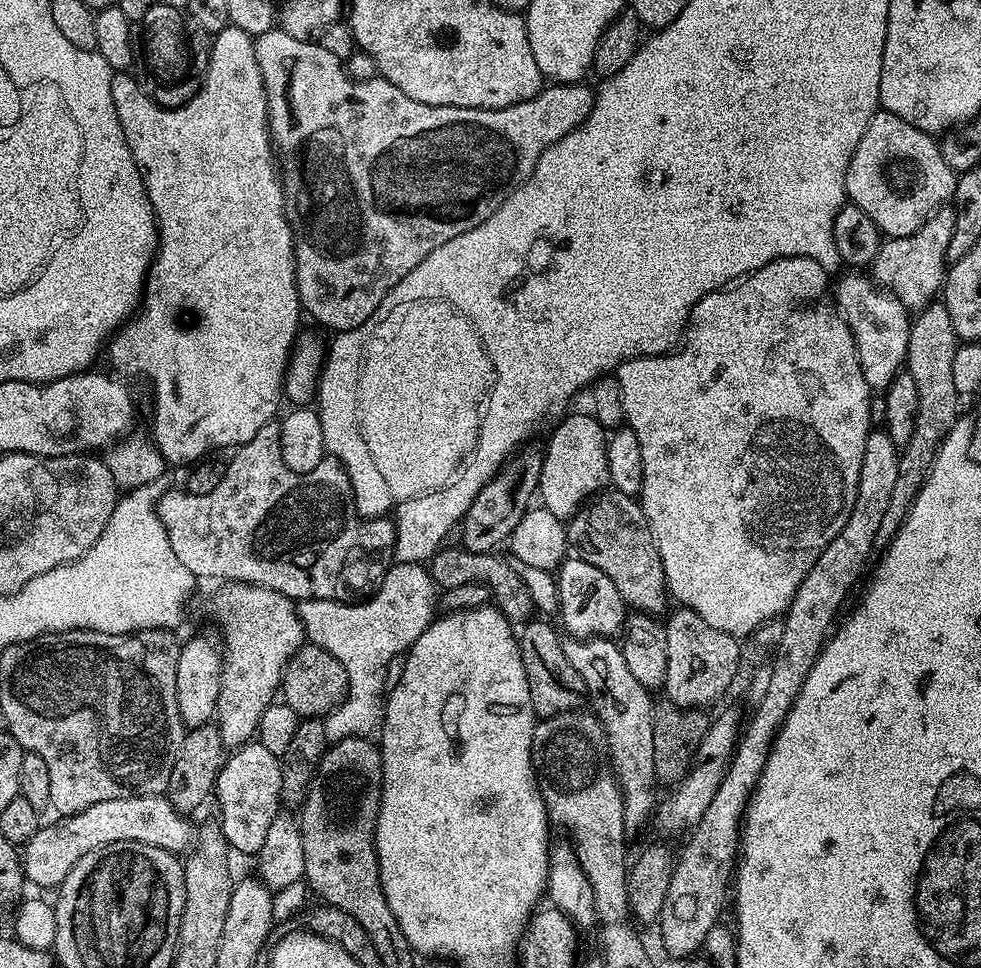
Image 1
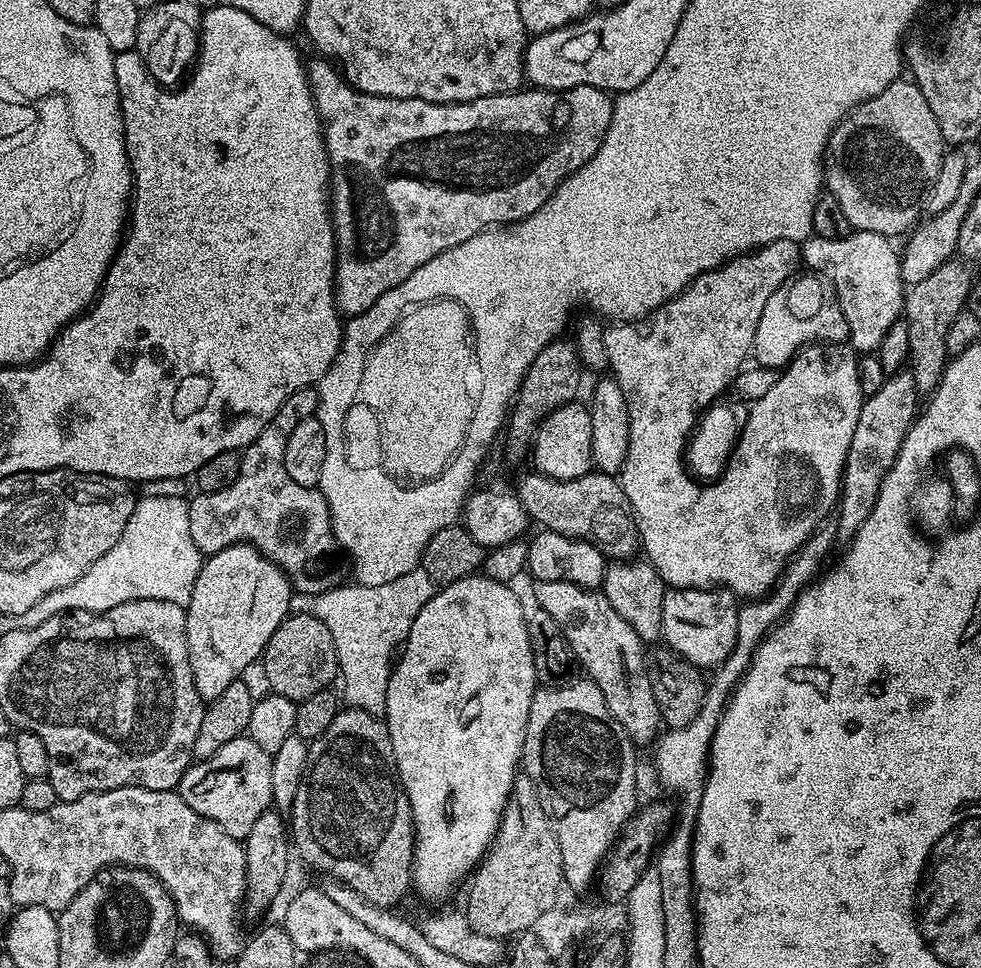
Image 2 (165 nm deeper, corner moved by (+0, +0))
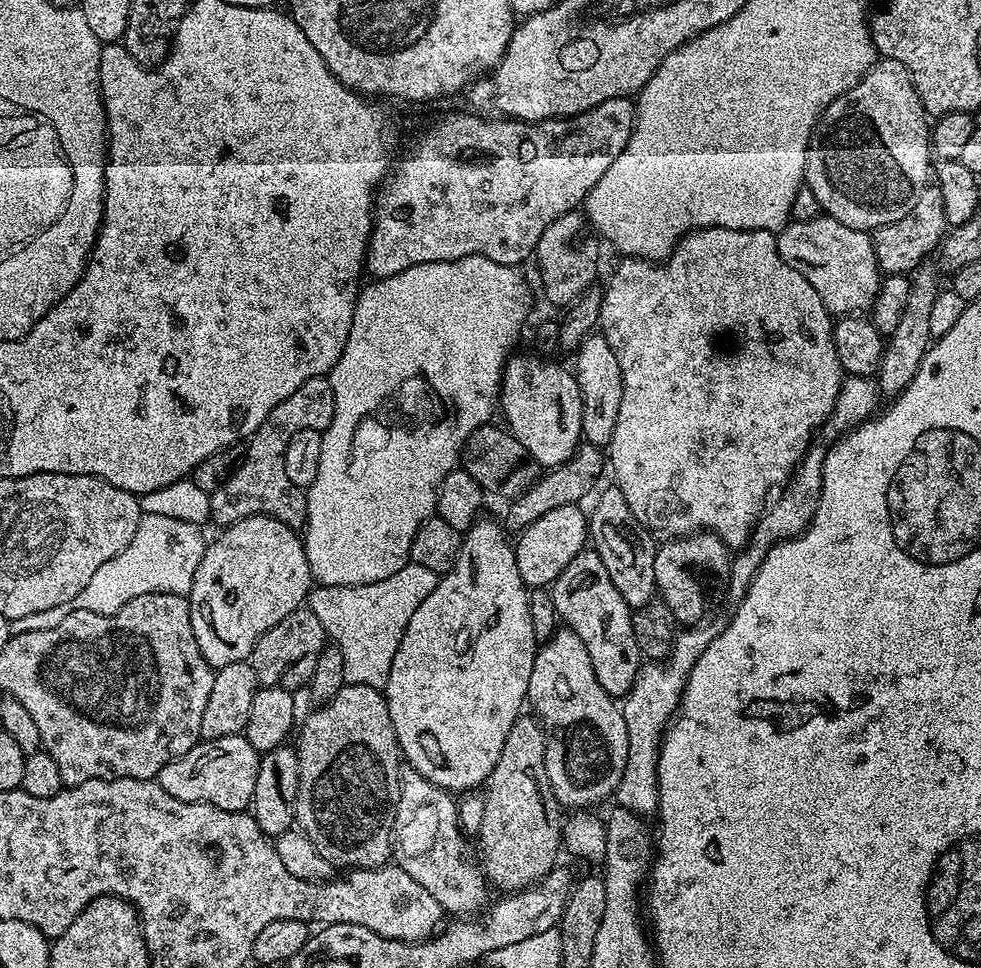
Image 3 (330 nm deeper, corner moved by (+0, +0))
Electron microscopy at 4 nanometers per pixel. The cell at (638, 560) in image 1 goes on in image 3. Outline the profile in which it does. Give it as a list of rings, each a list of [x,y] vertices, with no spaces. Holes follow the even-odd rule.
[[[485,422],[469,434],[460,452],[459,463],[485,493],[492,495],[493,492],[496,496],[515,498],[538,479],[538,465],[534,458],[530,458],[522,442],[515,440],[507,427],[492,423]]]

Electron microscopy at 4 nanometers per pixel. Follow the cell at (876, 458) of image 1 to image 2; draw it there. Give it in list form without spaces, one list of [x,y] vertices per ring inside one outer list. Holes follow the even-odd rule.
[[[901,370],[891,373],[882,390],[878,390],[878,394],[867,397],[860,407],[858,426],[854,430],[854,438],[850,442],[850,454],[846,458],[844,467],[844,482],[838,505],[840,518],[837,517],[834,522],[837,533],[841,537],[850,538],[854,535],[874,510],[878,490],[886,474],[894,466],[898,458],[898,450],[910,430],[912,421],[918,415],[916,399],[918,399],[918,393],[911,371]]]

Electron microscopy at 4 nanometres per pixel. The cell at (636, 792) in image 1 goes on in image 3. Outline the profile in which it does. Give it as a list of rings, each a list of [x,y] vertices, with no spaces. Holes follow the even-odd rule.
[[[585,546],[576,555],[574,562],[570,562],[570,566],[566,566],[562,574],[558,574],[558,578],[550,585],[550,591],[557,617],[567,628],[574,630],[578,638],[582,638],[582,646],[586,646],[586,654],[590,654],[590,662],[594,666],[594,678],[598,678],[598,686],[602,686],[602,690],[606,690],[606,694],[610,694],[613,698],[627,696],[633,682],[640,675],[642,663],[638,642],[634,642],[633,609],[629,608],[626,598],[618,594],[614,581],[606,571],[602,558],[598,558],[595,548]]]

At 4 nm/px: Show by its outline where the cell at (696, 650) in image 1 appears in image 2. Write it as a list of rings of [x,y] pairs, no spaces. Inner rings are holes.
[[[669,587],[662,602],[663,643],[695,668],[715,669],[735,653],[739,613],[738,597],[727,588]]]

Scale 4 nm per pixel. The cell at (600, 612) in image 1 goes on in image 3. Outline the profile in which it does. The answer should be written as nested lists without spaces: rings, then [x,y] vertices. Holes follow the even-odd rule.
[[[575,504],[558,506],[558,510],[542,514],[538,522],[530,522],[530,526],[526,526],[526,530],[515,537],[518,574],[522,574],[522,582],[529,589],[548,588],[589,543],[588,516],[582,509]]]

